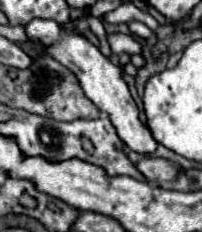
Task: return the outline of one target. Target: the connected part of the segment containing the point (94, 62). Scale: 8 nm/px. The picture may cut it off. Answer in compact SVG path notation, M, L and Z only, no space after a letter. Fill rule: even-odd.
M40 18L32 20L30 24L26 24L26 34L32 40L42 42L48 48L48 54L54 60L58 60L68 70L72 70L74 76L78 76L78 80L80 80L82 90L86 92L86 96L98 106L100 112L104 112L104 114L110 116L110 120L112 120L112 124L114 124L120 140L130 150L134 150L138 154L154 154L156 152L158 142L150 134L148 126L140 120L140 110L134 104L134 98L132 98L132 94L128 90L128 84L122 78L122 70L116 64L112 64L88 38L78 36L74 32L62 30L60 24L54 22L54 20L40 20Z

